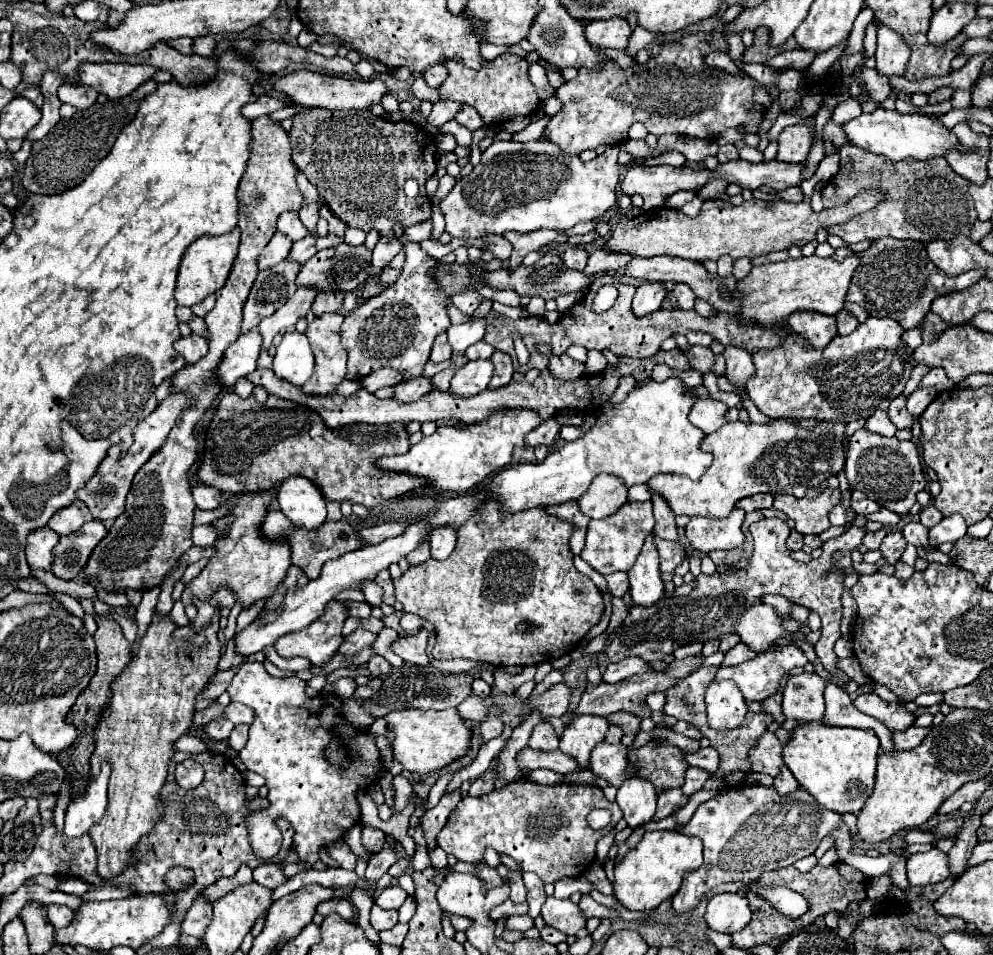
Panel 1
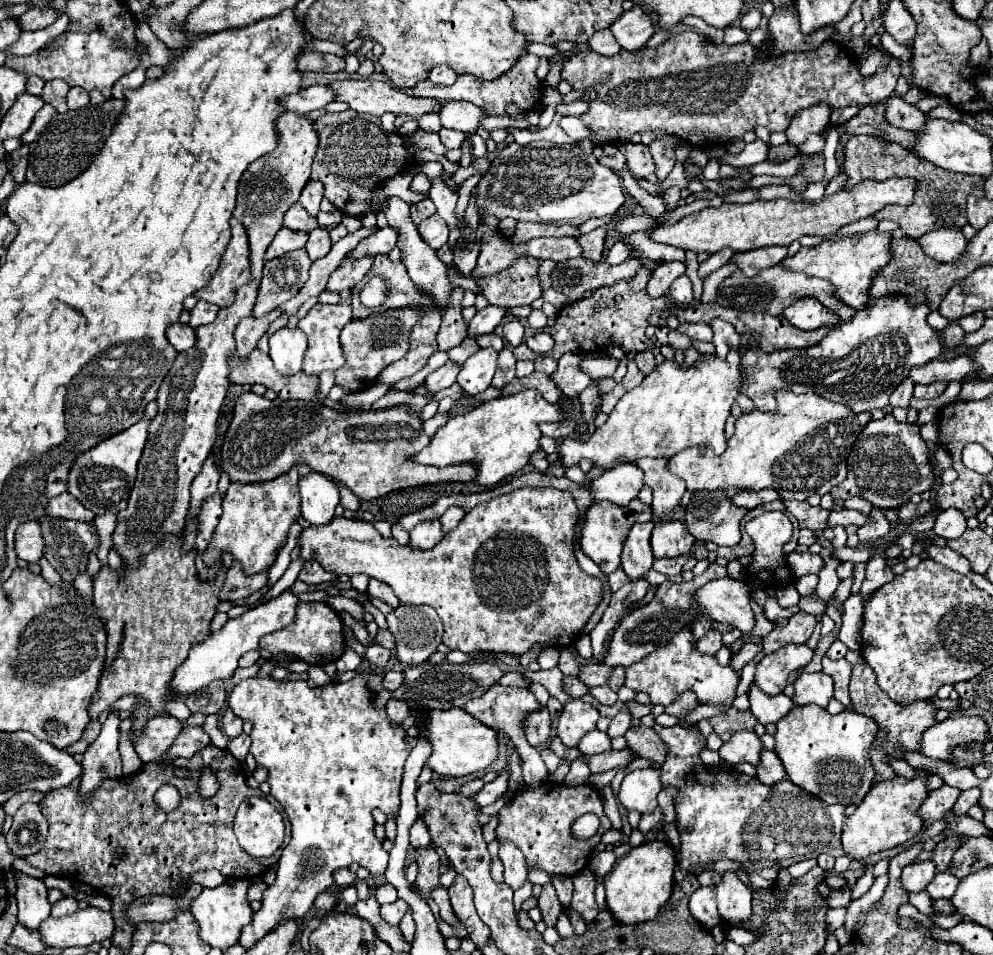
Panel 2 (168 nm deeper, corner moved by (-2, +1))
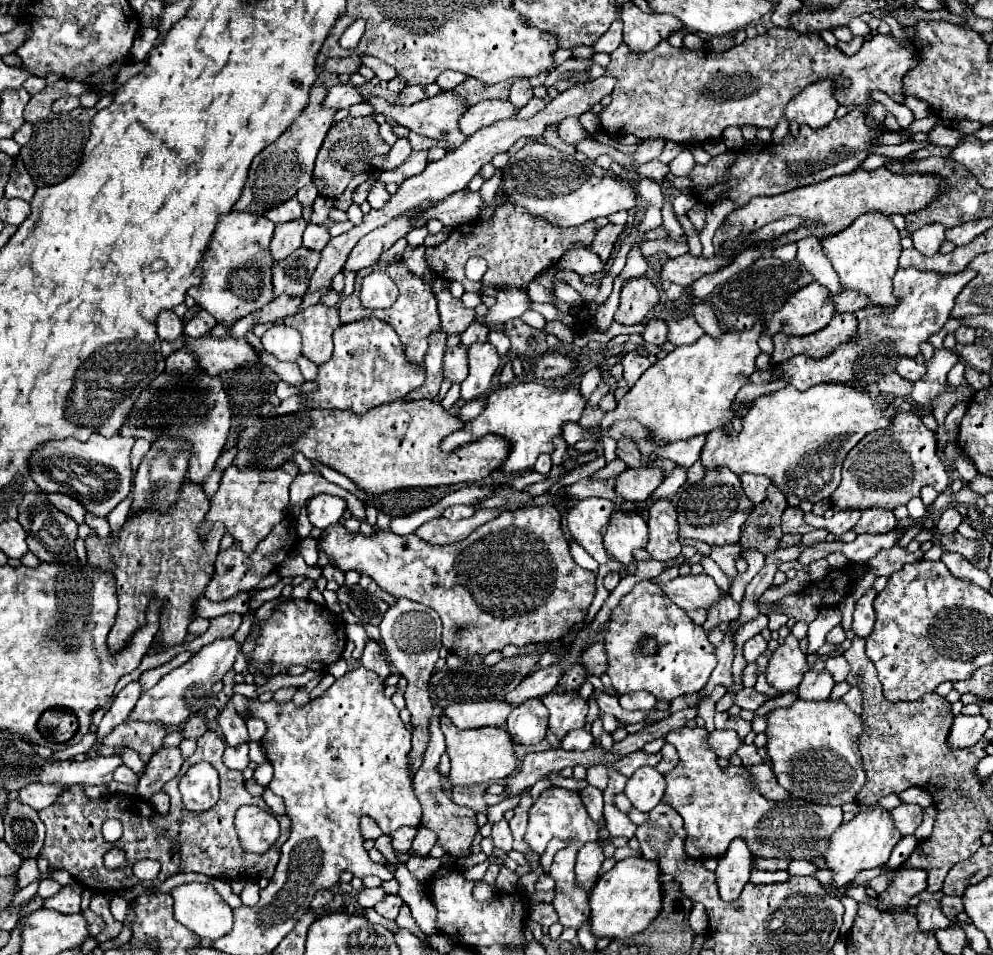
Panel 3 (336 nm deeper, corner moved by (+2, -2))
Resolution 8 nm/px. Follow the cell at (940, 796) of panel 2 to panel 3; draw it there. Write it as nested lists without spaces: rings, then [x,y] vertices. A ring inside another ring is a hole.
[[[900,804],[898,808],[892,810],[894,816],[894,826],[906,836],[914,834],[916,828],[922,824],[922,806],[918,804]]]

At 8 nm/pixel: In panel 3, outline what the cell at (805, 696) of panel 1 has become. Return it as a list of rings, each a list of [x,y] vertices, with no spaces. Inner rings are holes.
[[[808,670],[798,686],[798,698],[800,700],[826,700],[830,696],[834,688],[834,680],[828,672],[814,672],[814,670]]]

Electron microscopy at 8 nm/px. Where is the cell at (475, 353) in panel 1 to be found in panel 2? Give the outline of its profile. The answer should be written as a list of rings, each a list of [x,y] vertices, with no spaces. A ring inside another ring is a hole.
[[[490,333],[490,335],[482,335],[482,337],[478,337],[476,341],[478,341],[480,347],[492,347],[492,349],[496,349],[496,351],[500,351],[500,349],[504,347],[502,339],[500,339],[498,335],[494,335],[494,333]]]

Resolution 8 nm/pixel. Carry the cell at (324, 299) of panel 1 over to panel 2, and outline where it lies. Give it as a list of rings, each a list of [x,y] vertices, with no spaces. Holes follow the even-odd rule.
[[[364,257],[358,261],[342,261],[340,267],[328,279],[328,291],[340,293],[344,289],[352,289],[358,281],[362,281],[362,277],[368,273],[372,263],[374,257]]]

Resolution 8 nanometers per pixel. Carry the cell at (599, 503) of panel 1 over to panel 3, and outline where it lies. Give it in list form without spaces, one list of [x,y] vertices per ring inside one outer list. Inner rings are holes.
[[[654,468],[644,470],[624,470],[614,478],[614,492],[624,500],[642,502],[650,496],[650,492],[664,480],[662,472]]]

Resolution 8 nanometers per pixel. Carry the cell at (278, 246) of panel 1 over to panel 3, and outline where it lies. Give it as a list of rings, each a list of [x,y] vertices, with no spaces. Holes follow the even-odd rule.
[[[294,220],[290,224],[278,224],[270,242],[270,254],[274,260],[282,260],[302,246],[302,234],[306,230],[304,220]]]

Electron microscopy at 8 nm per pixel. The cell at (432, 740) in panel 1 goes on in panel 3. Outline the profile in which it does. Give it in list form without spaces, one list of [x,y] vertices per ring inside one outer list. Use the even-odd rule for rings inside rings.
[[[444,714],[440,716],[440,728],[446,736],[446,754],[448,754],[450,764],[452,764],[446,780],[452,786],[478,784],[478,782],[498,782],[516,770],[516,756],[512,750],[512,740],[504,728],[460,730]]]

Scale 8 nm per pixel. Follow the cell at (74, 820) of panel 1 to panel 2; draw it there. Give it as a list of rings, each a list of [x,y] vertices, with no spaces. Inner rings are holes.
[[[110,711],[102,723],[100,735],[84,753],[84,773],[80,777],[80,793],[84,799],[100,785],[102,779],[118,779],[122,775],[122,761],[118,753],[118,711]]]

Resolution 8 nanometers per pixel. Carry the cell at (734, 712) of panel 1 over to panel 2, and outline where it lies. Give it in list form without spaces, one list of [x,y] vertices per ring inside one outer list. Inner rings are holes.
[[[680,629],[668,647],[658,647],[650,657],[644,657],[642,663],[634,663],[626,667],[624,685],[634,691],[644,691],[650,695],[654,705],[670,705],[679,694],[694,691],[698,701],[708,705],[724,705],[724,711],[732,707],[734,691],[738,687],[738,675],[732,667],[720,667],[716,657],[706,657],[706,653],[698,653],[692,629]]]

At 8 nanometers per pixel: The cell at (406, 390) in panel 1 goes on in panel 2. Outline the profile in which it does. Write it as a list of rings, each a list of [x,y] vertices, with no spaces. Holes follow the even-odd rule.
[[[448,359],[448,363],[444,363],[440,369],[436,369],[434,373],[430,373],[426,377],[426,389],[430,389],[432,393],[436,393],[436,391],[442,391],[442,389],[454,385],[456,377],[458,377],[458,369],[460,369],[460,365],[454,365]]]

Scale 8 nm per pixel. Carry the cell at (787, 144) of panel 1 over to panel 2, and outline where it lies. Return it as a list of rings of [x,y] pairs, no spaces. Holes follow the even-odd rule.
[[[818,103],[818,105],[812,105],[808,109],[798,111],[792,117],[790,127],[786,129],[788,143],[800,145],[806,141],[806,137],[810,133],[822,133],[830,123],[830,113],[832,113],[832,109],[826,103]]]

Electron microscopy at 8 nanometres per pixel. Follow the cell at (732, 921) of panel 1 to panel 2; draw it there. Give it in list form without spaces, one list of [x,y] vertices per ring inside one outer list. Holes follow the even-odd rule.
[[[724,871],[722,881],[716,885],[718,911],[724,919],[748,919],[752,915],[752,891],[738,879],[736,871]]]

